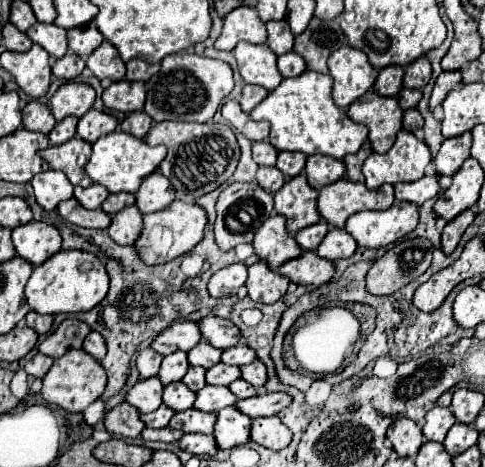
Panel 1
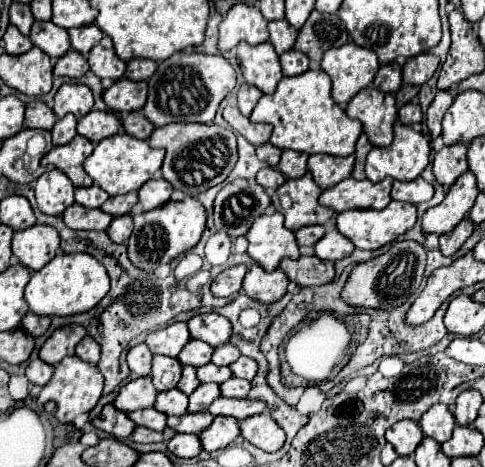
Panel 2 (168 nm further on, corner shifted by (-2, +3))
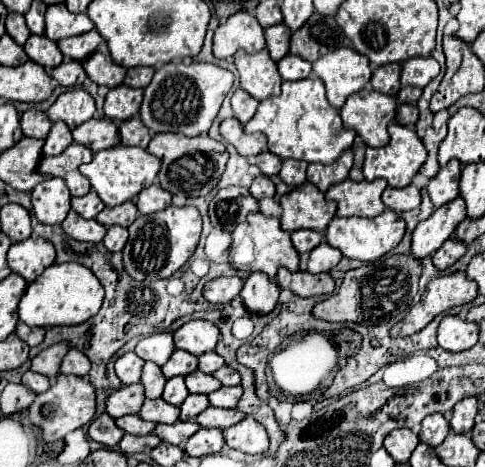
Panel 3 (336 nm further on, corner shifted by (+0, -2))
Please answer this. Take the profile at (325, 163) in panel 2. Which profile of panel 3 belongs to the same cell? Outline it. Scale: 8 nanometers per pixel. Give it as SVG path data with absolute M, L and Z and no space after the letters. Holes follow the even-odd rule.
M345 151L345 155L341 155L341 159L337 159L337 163L331 165L311 163L307 169L307 181L317 185L319 191L325 193L331 185L347 179L351 165L353 165L353 151Z

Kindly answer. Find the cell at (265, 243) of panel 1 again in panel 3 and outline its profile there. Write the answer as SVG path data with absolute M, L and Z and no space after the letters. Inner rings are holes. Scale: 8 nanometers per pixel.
M259 211L253 215L247 215L245 223L237 225L235 231L231 233L231 237L233 237L233 241L229 247L229 263L233 269L237 269L235 265L247 265L239 271L249 271L249 273L263 271L269 275L271 281L275 279L279 267L285 267L289 271L299 271L299 253L291 245L289 233L281 229L281 223L277 217L265 217Z

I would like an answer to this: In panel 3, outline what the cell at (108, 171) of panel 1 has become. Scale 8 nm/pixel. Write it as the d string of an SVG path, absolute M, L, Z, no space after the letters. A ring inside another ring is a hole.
M117 145L117 147L95 153L93 161L87 165L81 165L79 171L91 181L91 187L101 197L101 201L107 207L113 207L113 205L121 205L125 201L135 199L141 189L149 187L155 181L159 167L161 167L161 161L155 155L147 153L145 149Z

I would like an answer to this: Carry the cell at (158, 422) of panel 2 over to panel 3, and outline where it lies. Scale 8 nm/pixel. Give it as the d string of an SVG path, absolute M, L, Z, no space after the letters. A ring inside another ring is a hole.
M125 415L125 417L115 419L115 423L119 429L123 429L125 433L131 433L131 435L149 435L153 431L153 427L157 425L151 421L143 421L139 415Z

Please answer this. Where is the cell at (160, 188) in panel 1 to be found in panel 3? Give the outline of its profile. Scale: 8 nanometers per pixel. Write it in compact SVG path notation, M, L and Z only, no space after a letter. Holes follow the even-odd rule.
M153 183L151 187L145 187L137 195L135 205L137 205L137 209L139 209L141 215L151 215L151 213L167 209L171 205L171 193L165 191L159 183Z

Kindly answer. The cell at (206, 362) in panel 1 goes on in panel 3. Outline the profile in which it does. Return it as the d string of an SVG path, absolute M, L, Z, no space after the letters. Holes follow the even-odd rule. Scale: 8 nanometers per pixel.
M179 349L173 351L173 355L169 357L169 361L161 367L165 379L177 377L177 375L185 377L185 375L189 375L195 369L197 369L197 357L191 355L191 353L187 353L187 351L179 351Z

